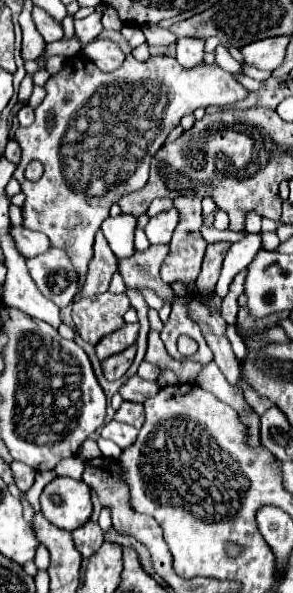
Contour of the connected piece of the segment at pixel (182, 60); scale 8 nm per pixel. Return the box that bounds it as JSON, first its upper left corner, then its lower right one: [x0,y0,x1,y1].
[177,37,205,69]

